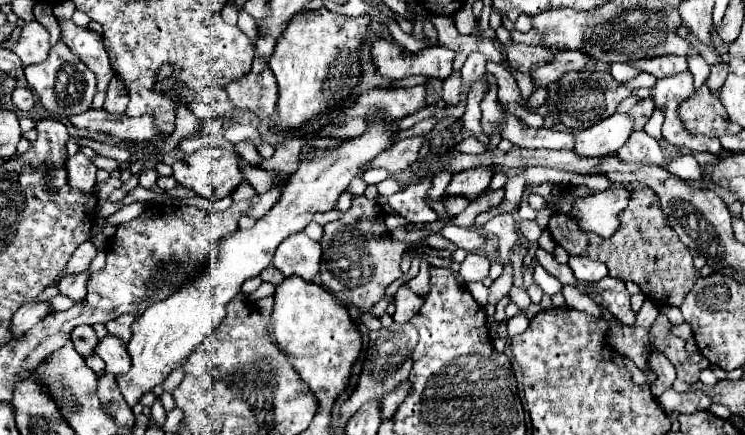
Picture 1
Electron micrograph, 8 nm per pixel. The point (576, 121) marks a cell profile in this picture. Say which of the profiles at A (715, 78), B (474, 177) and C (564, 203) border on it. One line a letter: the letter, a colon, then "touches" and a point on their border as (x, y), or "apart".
A: apart
B: apart
C: apart

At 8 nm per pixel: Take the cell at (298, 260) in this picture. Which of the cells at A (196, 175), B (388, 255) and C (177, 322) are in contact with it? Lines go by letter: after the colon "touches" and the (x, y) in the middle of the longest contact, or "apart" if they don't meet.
A: apart
B: touches (320, 256)
C: touches (283, 241)

